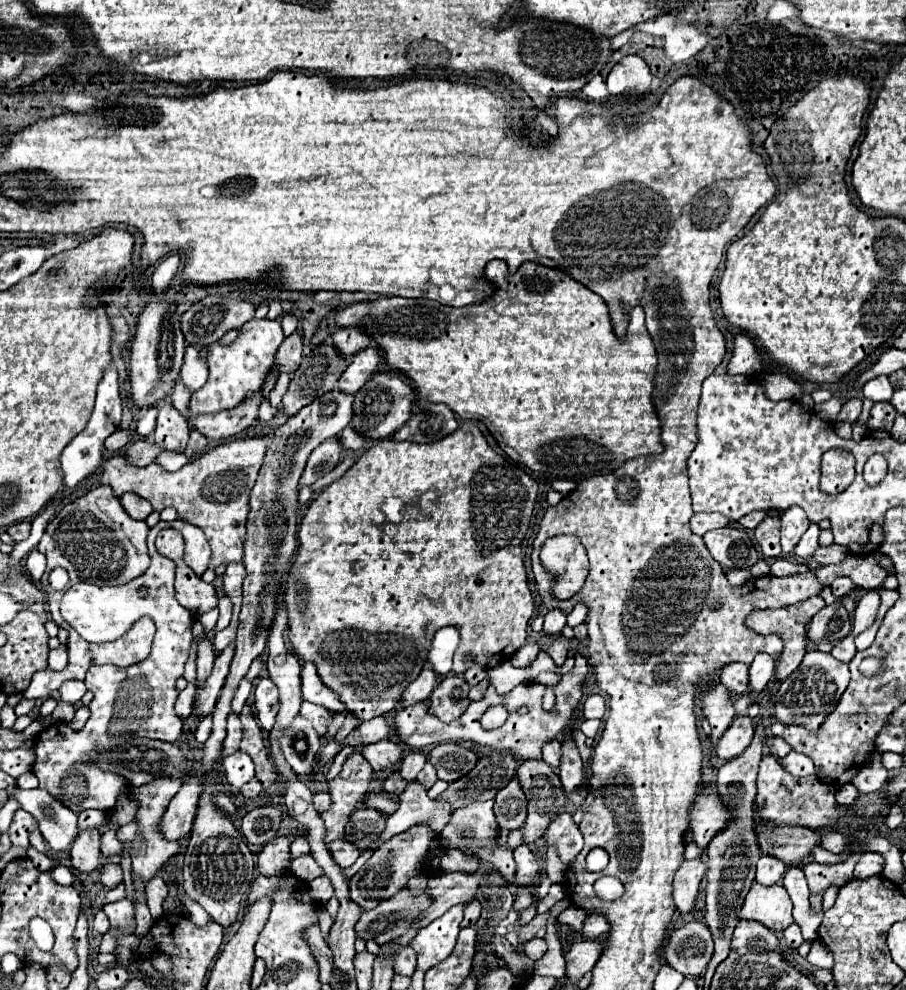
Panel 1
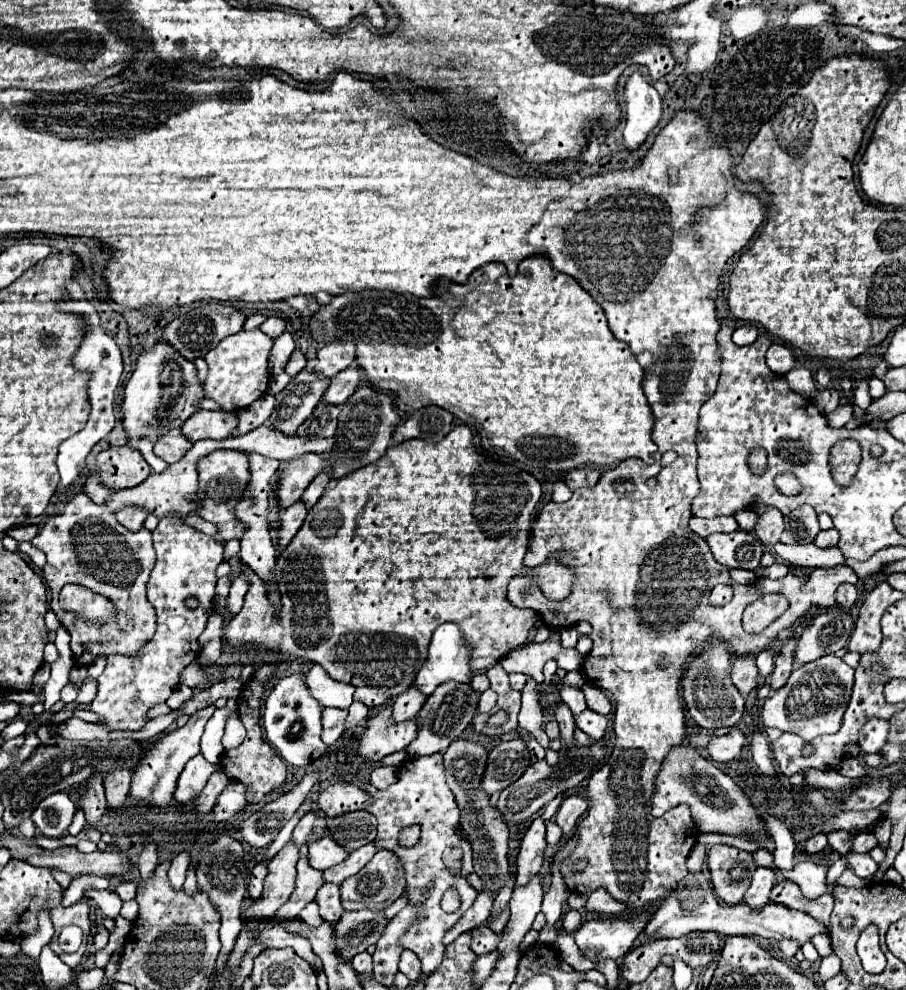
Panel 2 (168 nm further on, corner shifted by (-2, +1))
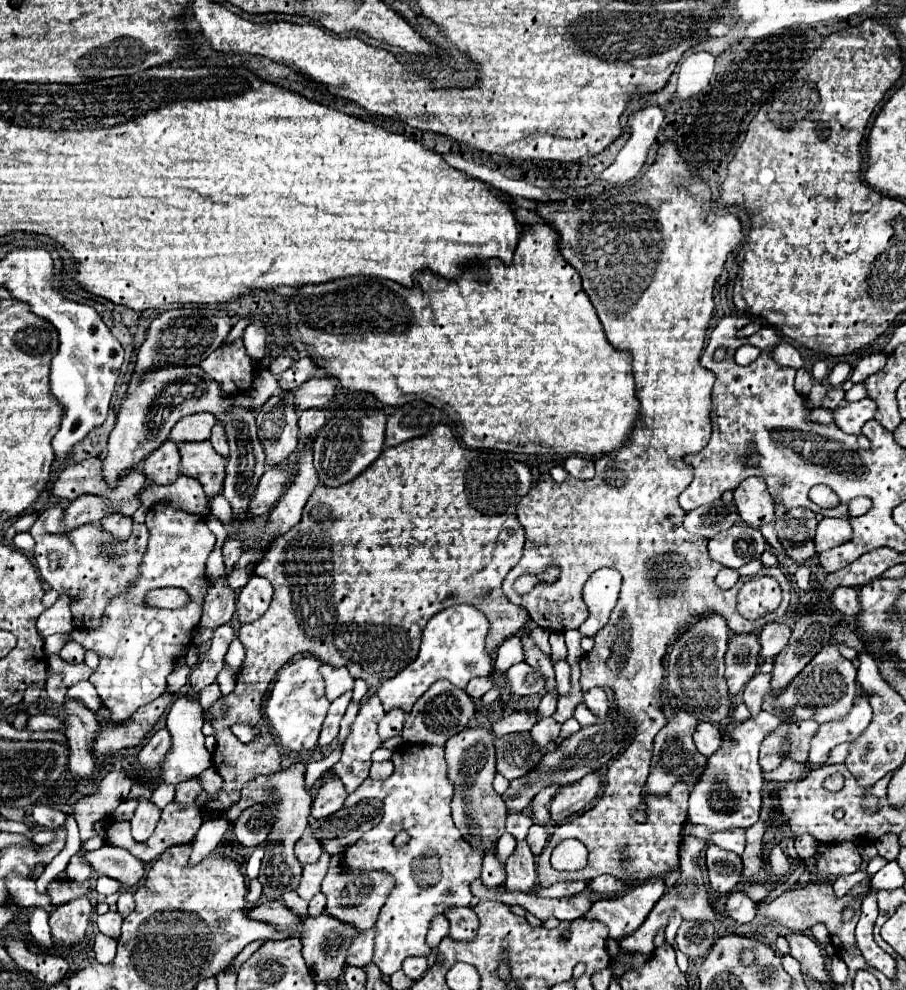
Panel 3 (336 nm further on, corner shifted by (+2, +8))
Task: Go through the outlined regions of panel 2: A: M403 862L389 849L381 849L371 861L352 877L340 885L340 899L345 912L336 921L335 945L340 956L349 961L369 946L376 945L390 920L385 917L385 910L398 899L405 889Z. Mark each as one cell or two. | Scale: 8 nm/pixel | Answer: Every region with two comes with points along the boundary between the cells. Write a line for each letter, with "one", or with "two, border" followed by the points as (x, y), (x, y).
A: two, border (383, 910), (361, 908), (345, 911)

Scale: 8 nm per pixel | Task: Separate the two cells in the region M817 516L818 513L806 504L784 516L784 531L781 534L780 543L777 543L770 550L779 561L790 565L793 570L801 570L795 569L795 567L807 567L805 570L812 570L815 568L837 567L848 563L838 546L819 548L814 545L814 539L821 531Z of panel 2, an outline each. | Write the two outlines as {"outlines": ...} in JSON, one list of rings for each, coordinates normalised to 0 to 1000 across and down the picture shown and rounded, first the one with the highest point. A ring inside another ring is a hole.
{"outlines":[[[[885,510],[865,521],[865,536],[862,539],[861,547],[893,549],[904,539],[903,518],[894,510]]],[[[861,547],[850,556],[853,558],[854,562],[860,565],[860,567],[872,571],[873,575],[875,576],[884,576],[877,575],[877,573],[891,573],[889,576],[896,576],[900,574],[924,573],[926,571],[936,569],[933,562],[930,562],[928,555],[925,555],[925,552],[904,554],[900,552],[898,548],[879,549]]]]}

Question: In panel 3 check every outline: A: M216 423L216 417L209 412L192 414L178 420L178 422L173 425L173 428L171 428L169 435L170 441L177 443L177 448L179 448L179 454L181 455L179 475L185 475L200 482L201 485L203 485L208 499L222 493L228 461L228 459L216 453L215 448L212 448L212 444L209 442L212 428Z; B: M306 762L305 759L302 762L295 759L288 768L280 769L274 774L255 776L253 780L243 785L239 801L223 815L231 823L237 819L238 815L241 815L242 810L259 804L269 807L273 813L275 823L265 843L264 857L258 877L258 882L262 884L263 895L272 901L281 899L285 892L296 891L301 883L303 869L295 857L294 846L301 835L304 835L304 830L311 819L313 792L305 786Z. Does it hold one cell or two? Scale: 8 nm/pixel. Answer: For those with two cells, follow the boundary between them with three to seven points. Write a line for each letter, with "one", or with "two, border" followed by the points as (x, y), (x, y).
A: two, border (208, 440), (186, 441), (180, 442), (177, 445)
B: one

